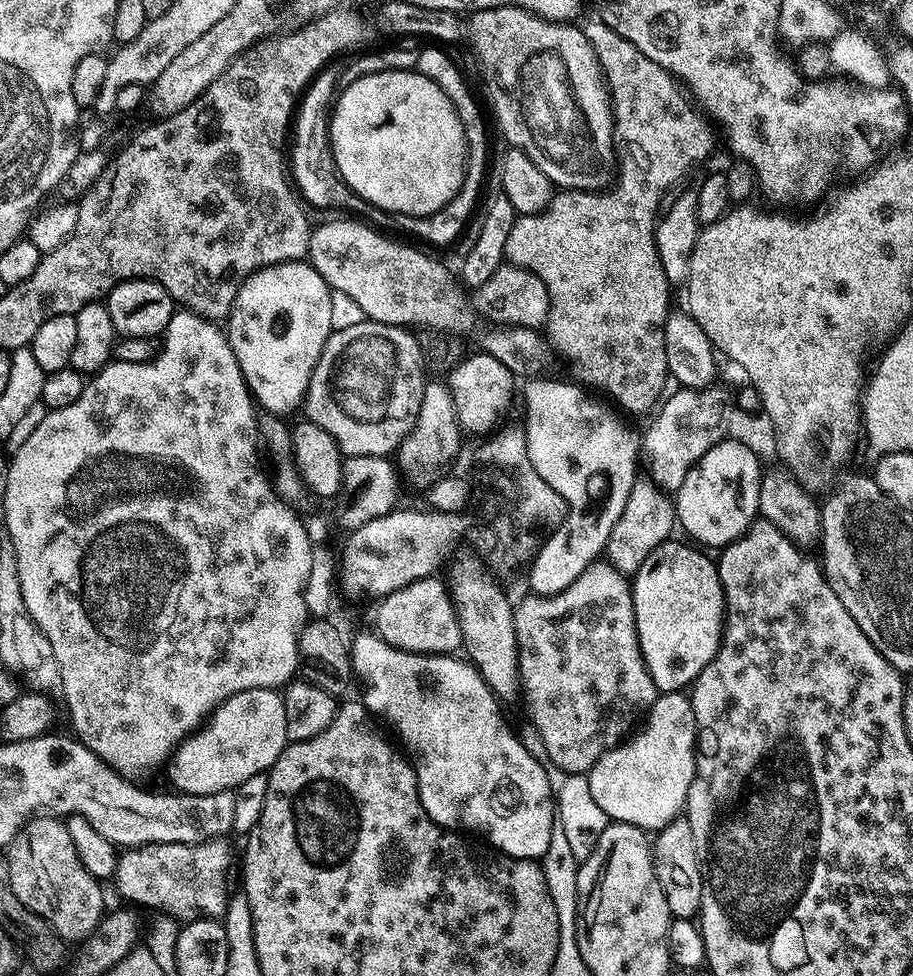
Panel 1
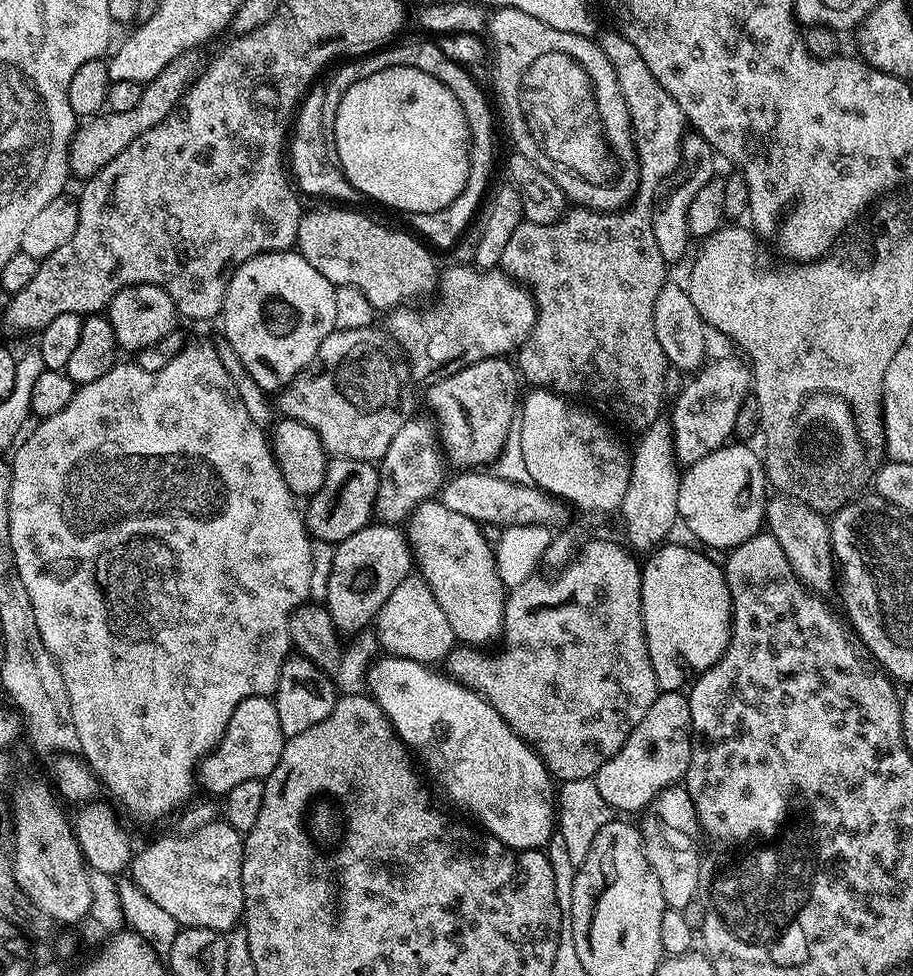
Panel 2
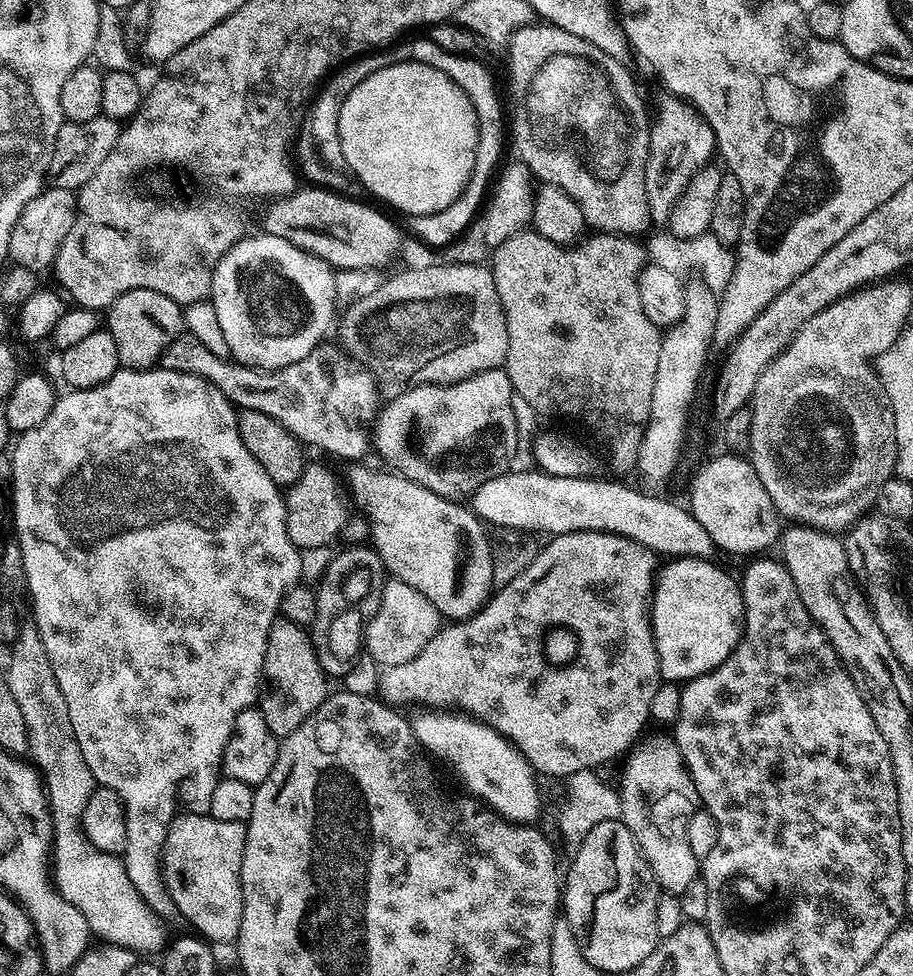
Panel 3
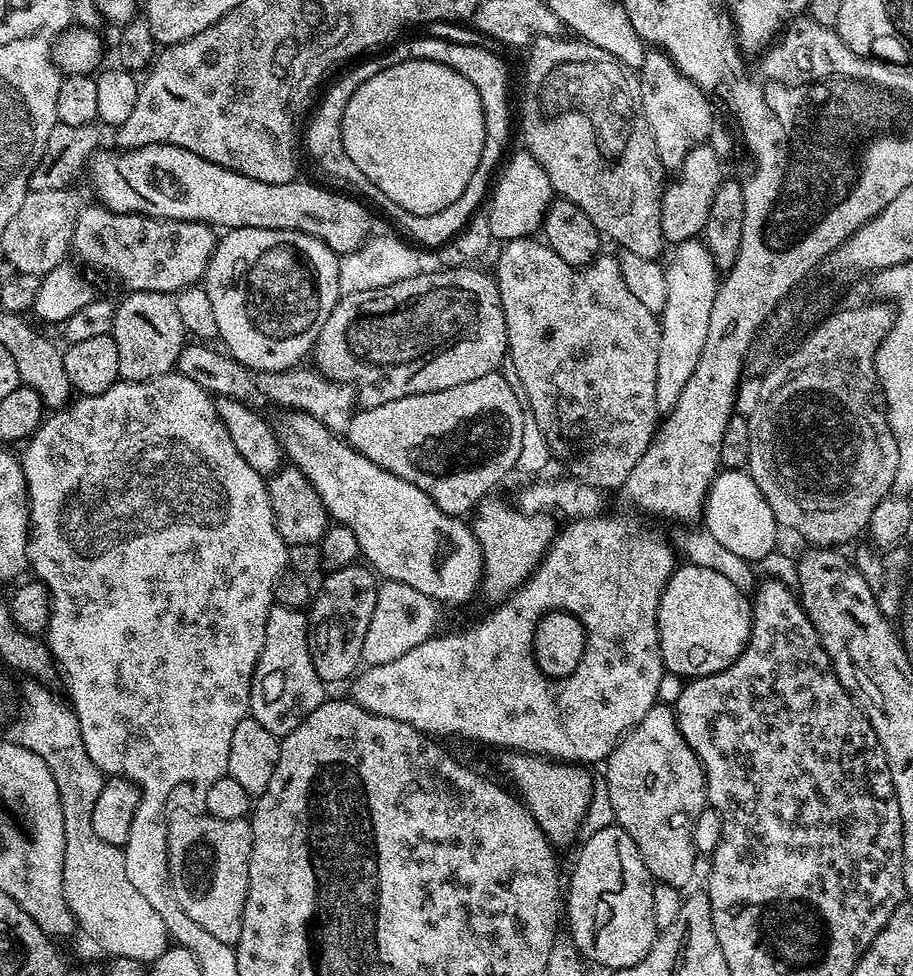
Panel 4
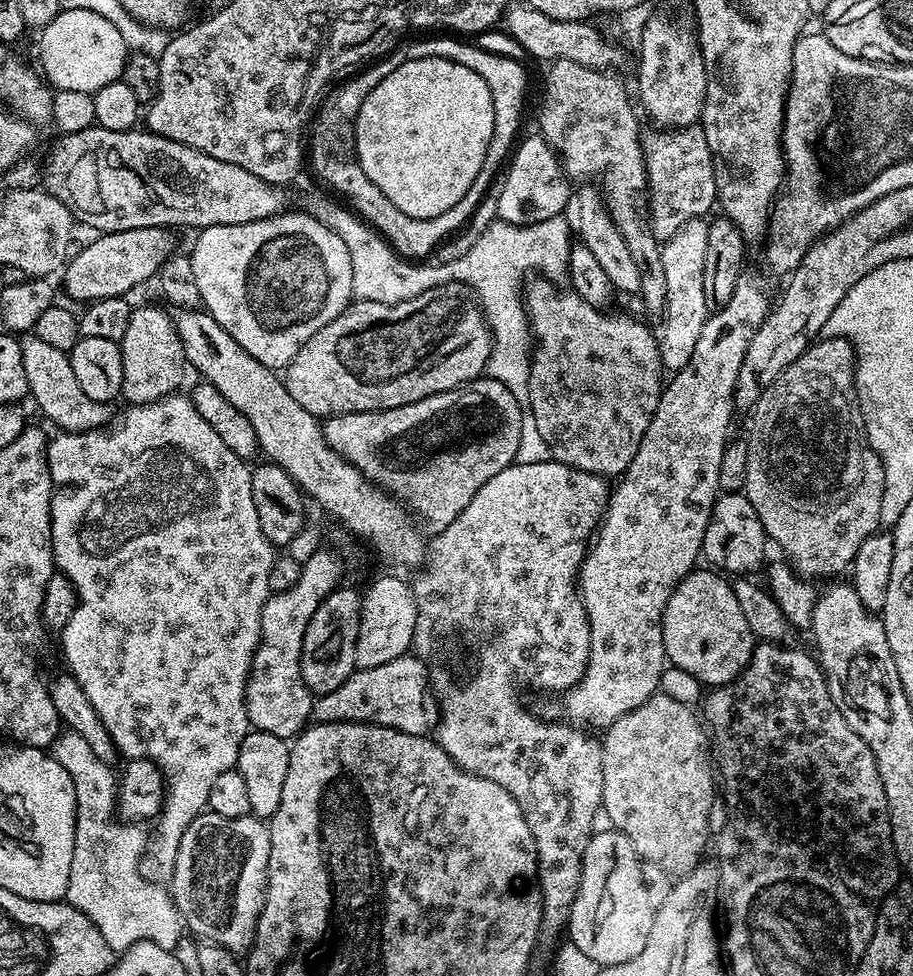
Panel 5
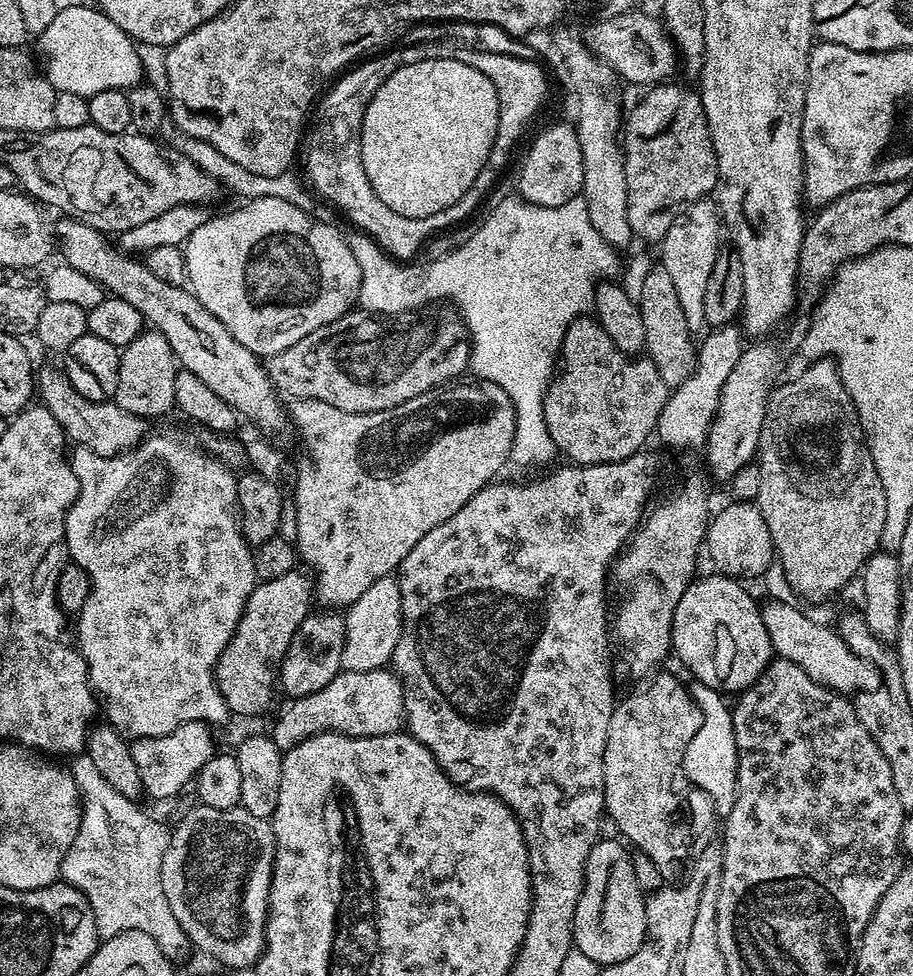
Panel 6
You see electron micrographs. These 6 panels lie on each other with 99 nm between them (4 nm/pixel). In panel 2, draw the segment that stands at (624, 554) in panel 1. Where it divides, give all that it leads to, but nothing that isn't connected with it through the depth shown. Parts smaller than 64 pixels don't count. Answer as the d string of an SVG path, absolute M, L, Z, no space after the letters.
M667 419L655 420L637 440L640 441L637 442L636 449L633 447L630 452L630 486L626 486L626 498L621 502L618 512L619 515L624 515L623 539L627 547L632 550L652 550L678 524L678 490L682 472L678 467L676 449L672 446L672 425Z

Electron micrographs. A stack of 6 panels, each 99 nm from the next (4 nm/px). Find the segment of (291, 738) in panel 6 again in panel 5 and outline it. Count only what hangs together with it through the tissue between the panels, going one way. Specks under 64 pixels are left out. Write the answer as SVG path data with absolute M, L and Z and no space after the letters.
M405 654L382 666L360 668L334 690L319 693L311 715L320 722L353 720L356 724L381 724L406 734L428 736L436 726L438 705L430 691L424 664L415 655Z

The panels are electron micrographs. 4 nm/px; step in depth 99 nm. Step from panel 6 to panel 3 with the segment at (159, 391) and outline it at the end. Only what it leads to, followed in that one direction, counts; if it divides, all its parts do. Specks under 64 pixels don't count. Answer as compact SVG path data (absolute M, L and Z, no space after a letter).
M130 290L106 309L106 330L114 338L114 346L118 346L118 358L125 368L147 370L159 365L162 350L174 342L183 328L181 305L166 298L166 294L158 294L158 290Z

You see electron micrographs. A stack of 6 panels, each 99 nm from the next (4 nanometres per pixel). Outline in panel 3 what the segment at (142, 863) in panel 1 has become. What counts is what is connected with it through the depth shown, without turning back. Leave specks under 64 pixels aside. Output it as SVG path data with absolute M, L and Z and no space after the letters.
M195 810L177 815L164 843L162 871L176 912L193 924L203 939L219 946L235 941L242 926L242 854L248 829L245 822L218 822Z

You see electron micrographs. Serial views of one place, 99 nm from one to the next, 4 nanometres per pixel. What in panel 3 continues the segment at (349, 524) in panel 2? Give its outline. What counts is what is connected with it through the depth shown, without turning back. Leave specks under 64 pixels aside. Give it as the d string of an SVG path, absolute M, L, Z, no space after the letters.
M307 463L304 474L296 484L287 489L284 497L286 506L286 530L290 534L290 542L301 550L331 545L332 539L344 528L348 520L348 504L336 485L336 476L324 464Z

